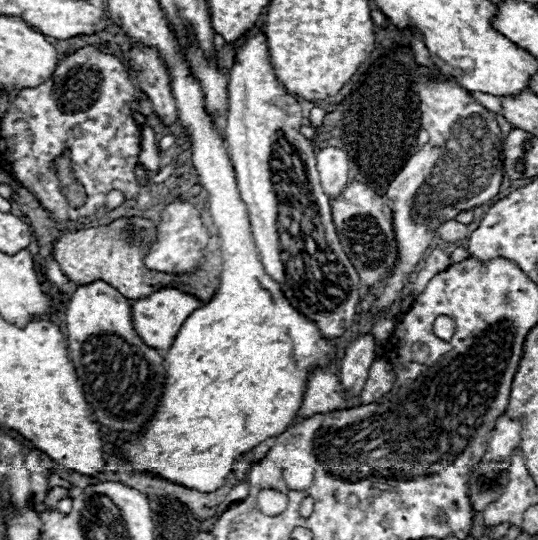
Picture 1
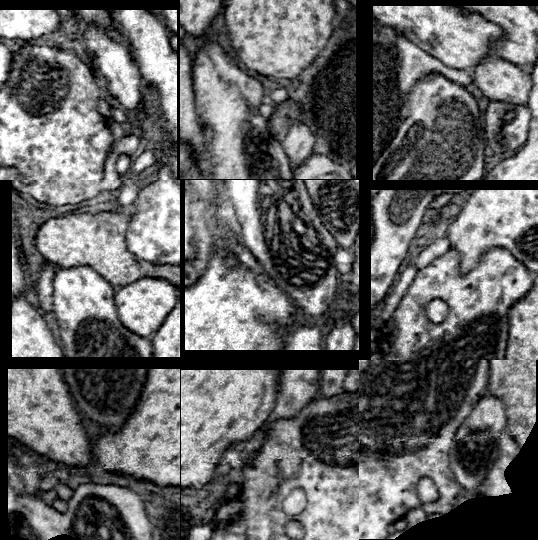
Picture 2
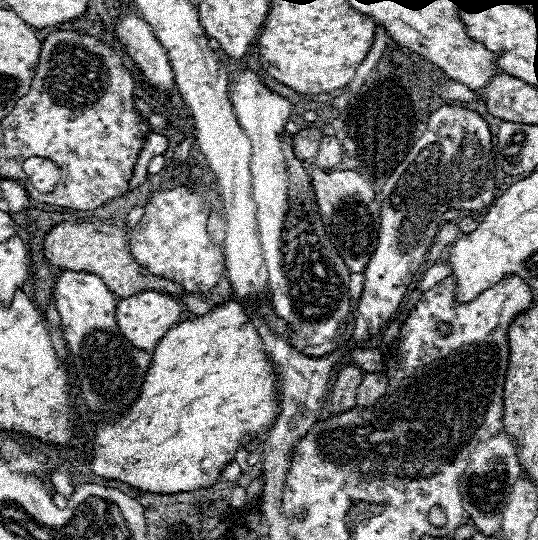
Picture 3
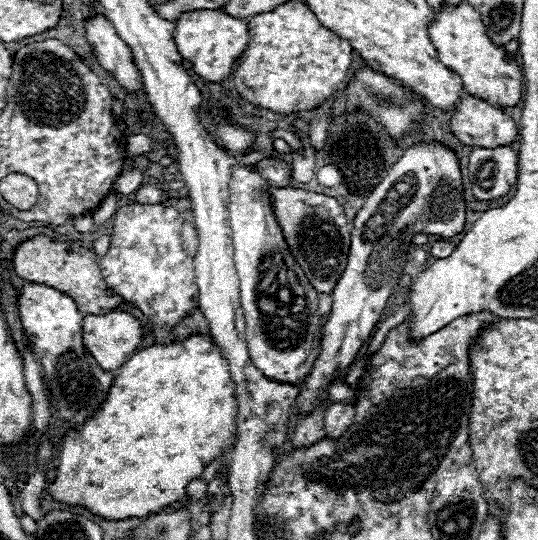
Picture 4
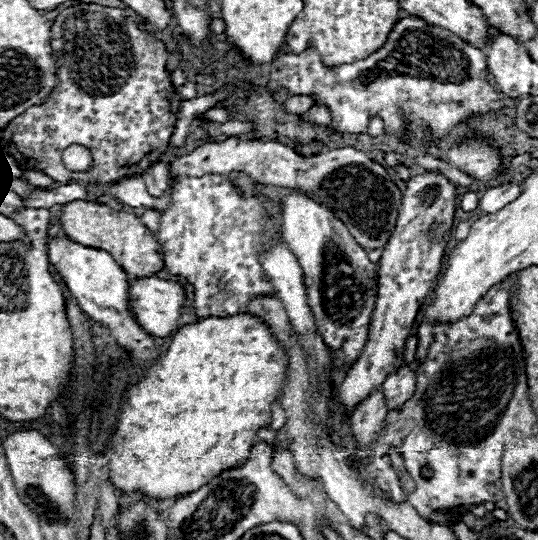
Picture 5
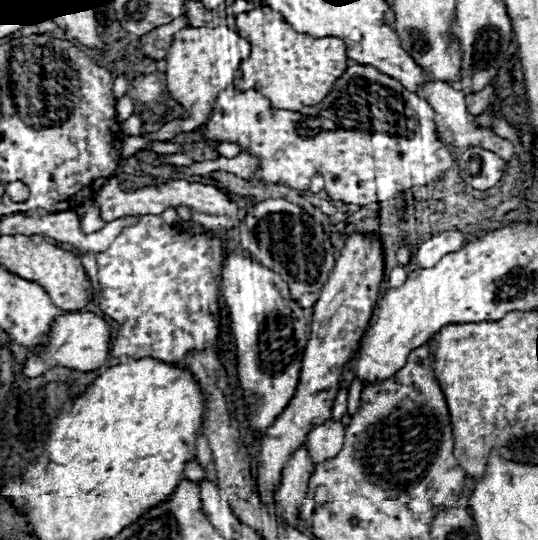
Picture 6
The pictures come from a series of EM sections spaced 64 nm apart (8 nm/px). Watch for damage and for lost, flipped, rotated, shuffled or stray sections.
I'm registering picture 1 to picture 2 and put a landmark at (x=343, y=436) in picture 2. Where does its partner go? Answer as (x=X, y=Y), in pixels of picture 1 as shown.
(x=354, y=448)

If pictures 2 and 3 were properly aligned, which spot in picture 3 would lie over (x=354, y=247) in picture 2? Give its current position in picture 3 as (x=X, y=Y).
(x=371, y=279)

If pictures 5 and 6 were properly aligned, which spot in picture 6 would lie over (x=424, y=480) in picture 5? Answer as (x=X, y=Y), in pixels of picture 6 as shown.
(x=350, y=530)

